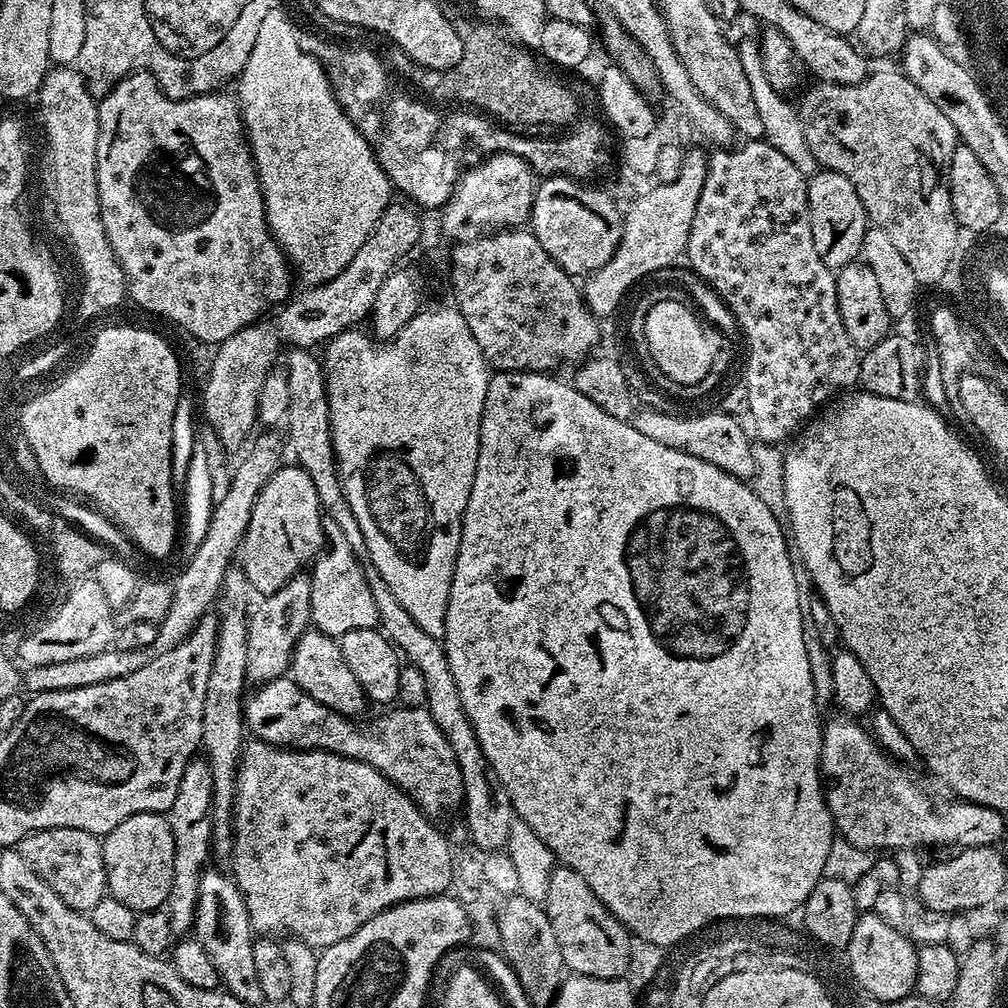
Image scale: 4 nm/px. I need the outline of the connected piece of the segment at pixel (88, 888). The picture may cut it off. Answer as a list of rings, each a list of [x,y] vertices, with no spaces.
[[[46,829],[35,832],[25,838],[18,845],[20,857],[28,863],[33,872],[37,872],[45,882],[50,885],[53,892],[62,898],[66,906],[70,906],[75,912],[90,914],[109,895],[108,890],[108,863],[104,860],[104,845],[101,837],[86,833],[83,830],[74,829]]]

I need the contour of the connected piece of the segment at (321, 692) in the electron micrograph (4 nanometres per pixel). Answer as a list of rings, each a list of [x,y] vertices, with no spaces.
[[[309,630],[297,642],[293,650],[290,676],[311,698],[345,717],[356,718],[366,706],[367,697],[361,688],[361,680],[354,678],[350,666],[346,666],[346,658],[339,643],[333,637],[325,636],[323,631]]]

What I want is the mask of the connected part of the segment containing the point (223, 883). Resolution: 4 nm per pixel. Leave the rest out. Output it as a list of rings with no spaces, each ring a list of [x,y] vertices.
[[[208,870],[198,880],[198,885],[200,893],[196,896],[195,939],[200,941],[206,954],[210,954],[227,991],[250,1006],[265,1003],[266,997],[260,985],[258,970],[254,966],[252,914],[248,911],[248,902],[239,883],[233,877],[231,880],[220,872]]]

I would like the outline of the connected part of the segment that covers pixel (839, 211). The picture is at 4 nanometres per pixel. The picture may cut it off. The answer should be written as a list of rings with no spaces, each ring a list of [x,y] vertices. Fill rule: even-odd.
[[[817,171],[808,180],[808,205],[812,211],[814,242],[818,246],[818,254],[823,258],[824,265],[839,270],[857,263],[864,250],[864,239],[870,221],[854,182],[837,172]]]

